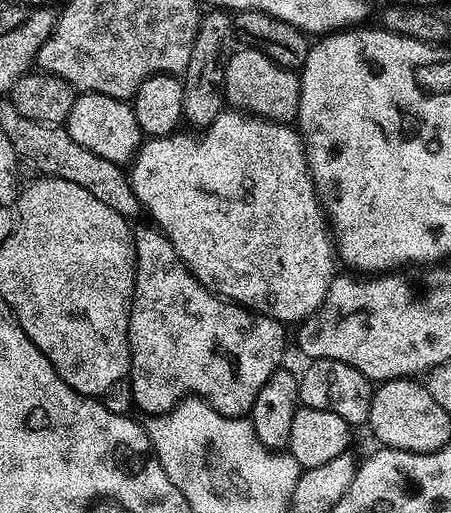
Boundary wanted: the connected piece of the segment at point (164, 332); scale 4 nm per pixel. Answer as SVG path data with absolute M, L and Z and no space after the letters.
M152 224L132 226L133 242L135 243L135 259L137 260L137 274L135 275L135 287L133 288L133 306L129 312L129 375L127 386L133 392L133 401L142 409L142 414L158 415L169 413L179 402L187 397L199 397L202 401L209 402L213 408L217 409L225 417L244 417L252 410L255 399L259 395L259 390L276 369L282 368L281 356L285 353L285 329L286 326L280 321L271 319L262 313L255 313L251 309L245 309L241 305L234 305L232 301L226 301L212 293L209 289L204 289L195 279L195 275L189 273L189 268L182 263L175 247L171 247L169 240L161 233L161 230Z

